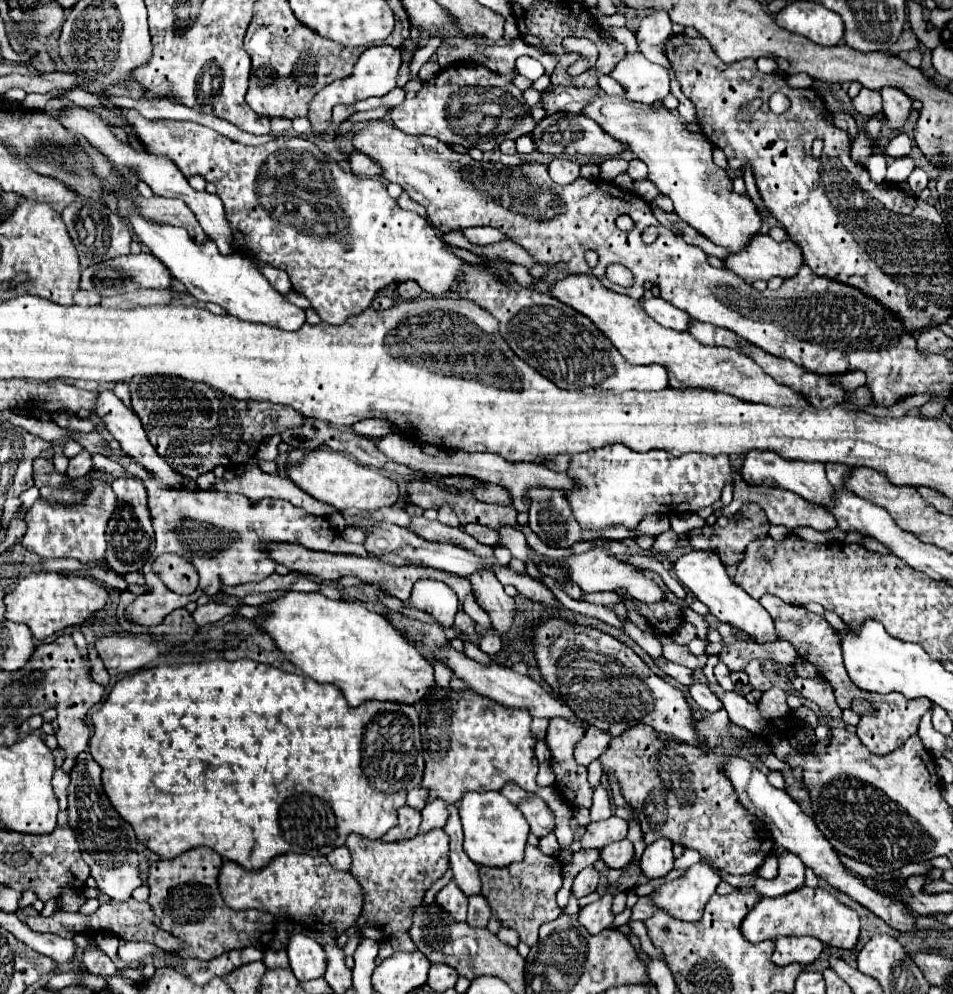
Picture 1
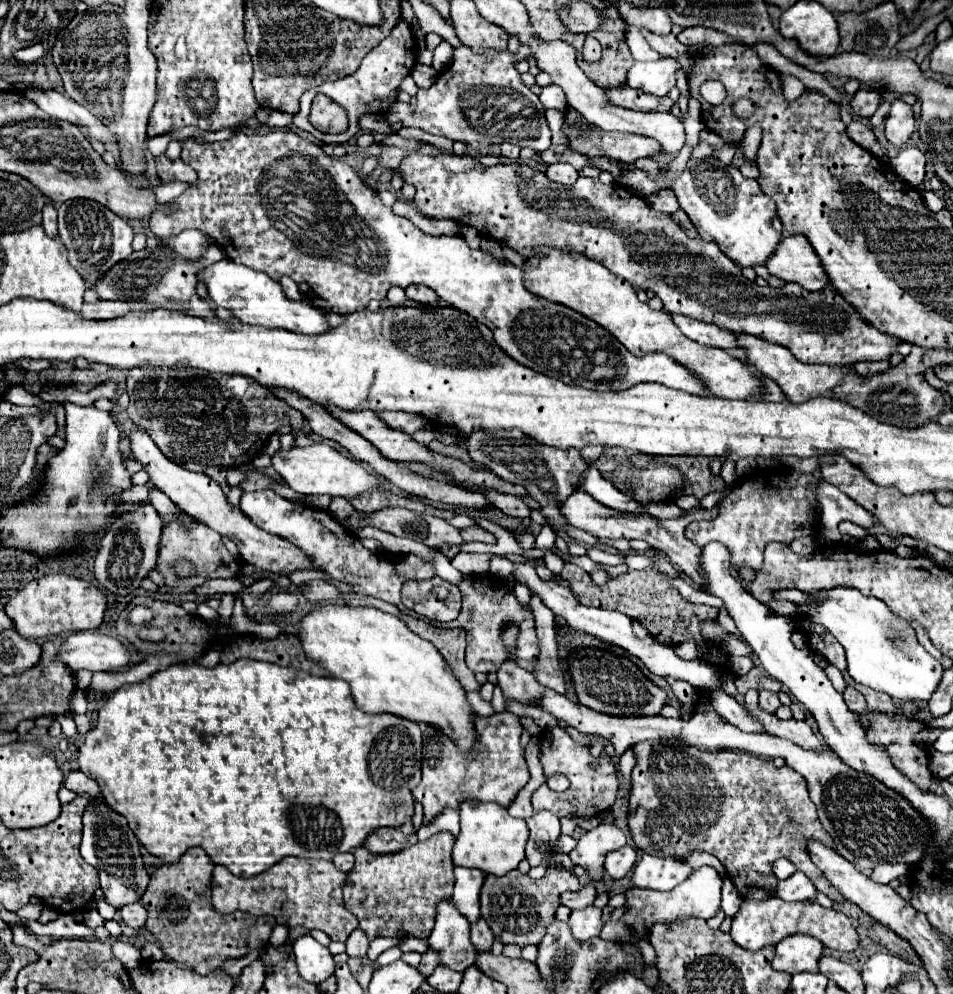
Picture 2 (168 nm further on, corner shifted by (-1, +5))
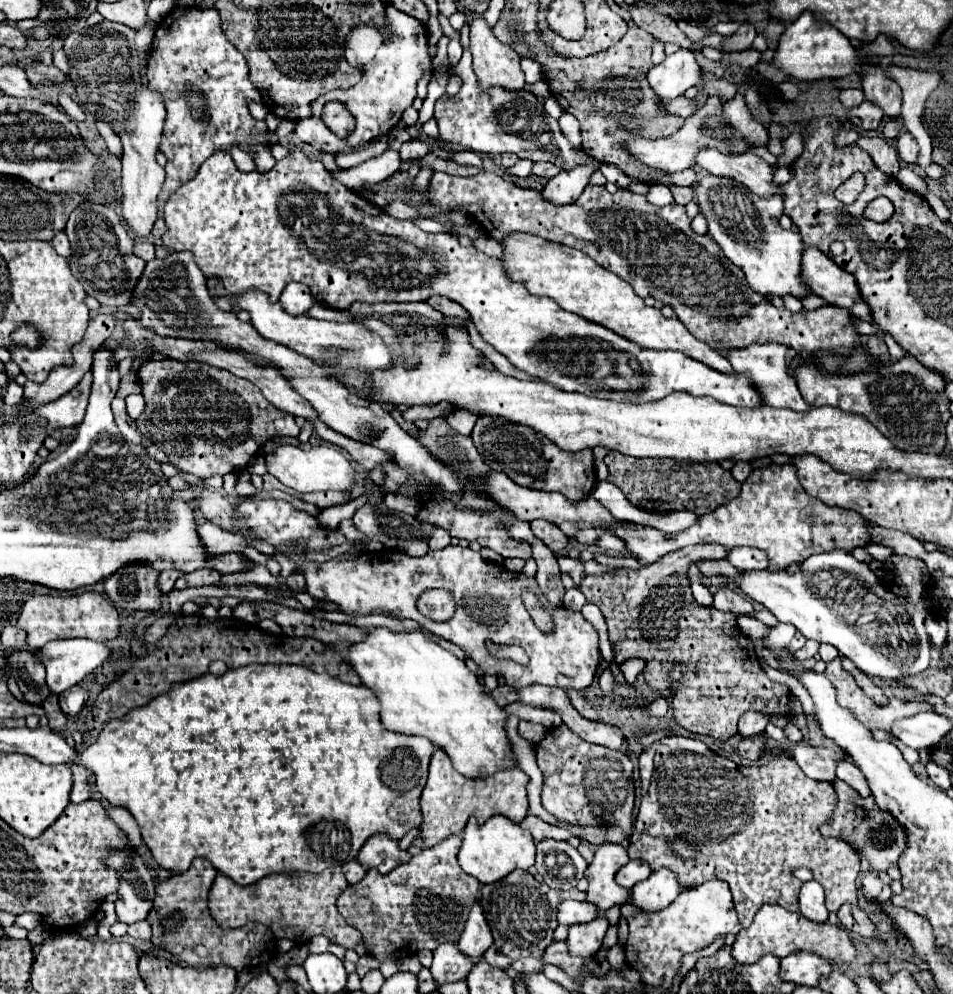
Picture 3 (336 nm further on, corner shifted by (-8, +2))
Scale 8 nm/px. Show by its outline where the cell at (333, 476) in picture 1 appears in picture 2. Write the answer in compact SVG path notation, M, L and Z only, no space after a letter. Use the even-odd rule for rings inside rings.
M311 444L307 448L293 446L289 450L279 448L271 456L275 472L299 494L329 494L329 496L357 496L365 490L377 488L379 480L369 474L357 460L343 456L327 444Z

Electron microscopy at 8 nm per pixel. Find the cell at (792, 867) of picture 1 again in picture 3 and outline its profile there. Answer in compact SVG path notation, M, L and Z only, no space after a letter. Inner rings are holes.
M806 881L800 889L800 913L810 921L822 923L828 919L828 909L824 905L824 887L816 881Z

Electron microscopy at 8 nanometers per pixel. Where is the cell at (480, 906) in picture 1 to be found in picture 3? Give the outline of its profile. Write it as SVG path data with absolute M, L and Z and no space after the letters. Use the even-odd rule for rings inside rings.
M494 945L482 955L482 959L484 959L486 963L490 963L492 967L500 967L500 969L504 969L504 971L506 971L506 969L510 967L510 963L512 963L512 961L510 961L506 955L502 955Z

